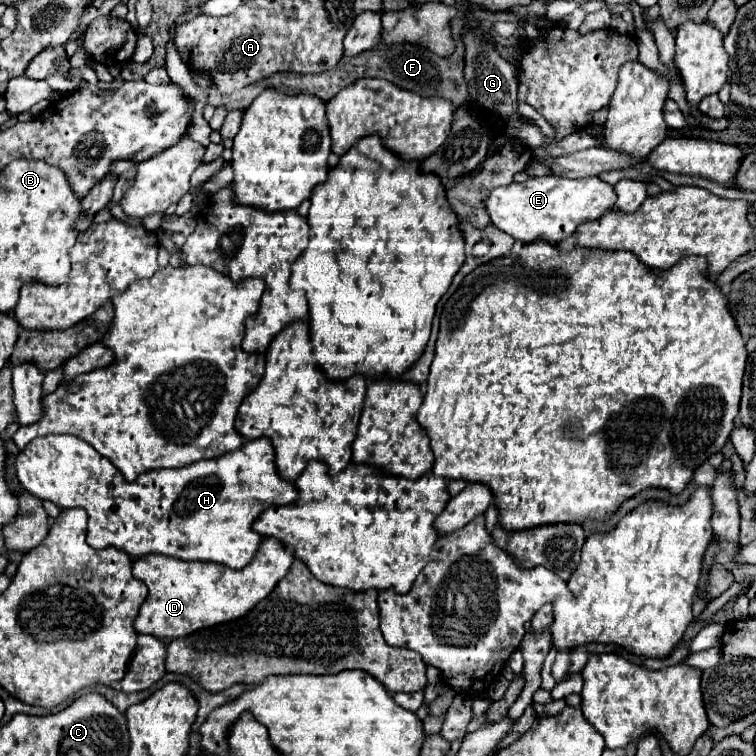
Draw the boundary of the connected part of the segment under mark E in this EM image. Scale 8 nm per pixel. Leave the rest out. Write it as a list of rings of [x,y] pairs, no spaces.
[[[547,174],[541,178],[529,178],[523,184],[513,182],[509,186],[499,186],[489,194],[485,204],[491,222],[515,240],[531,242],[541,238],[555,244],[569,238],[583,220],[595,220],[607,212],[607,208],[613,208],[615,186],[603,182],[599,176],[573,180],[567,176]]]

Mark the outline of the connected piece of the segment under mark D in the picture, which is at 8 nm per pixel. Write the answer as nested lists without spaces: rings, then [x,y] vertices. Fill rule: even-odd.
[[[267,538],[263,552],[255,556],[255,562],[241,570],[233,570],[215,562],[185,562],[159,554],[141,556],[133,562],[133,576],[147,584],[149,596],[133,622],[135,630],[139,634],[151,634],[161,640],[173,640],[199,628],[209,628],[239,618],[247,614],[259,600],[269,596],[275,584],[287,574],[293,560],[293,548],[283,546],[275,538]]]

